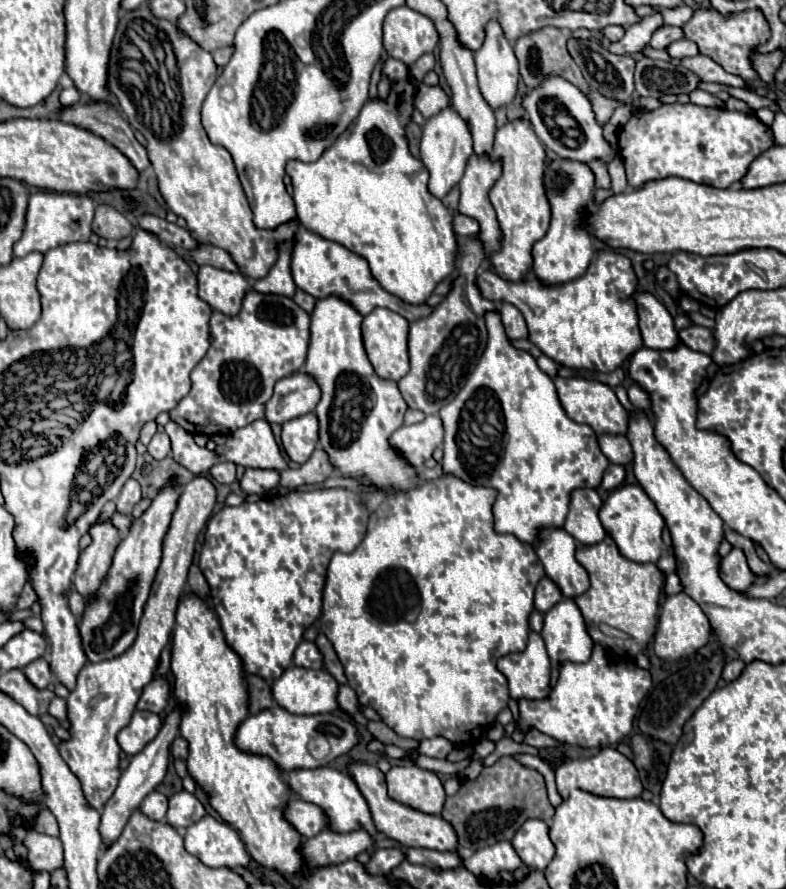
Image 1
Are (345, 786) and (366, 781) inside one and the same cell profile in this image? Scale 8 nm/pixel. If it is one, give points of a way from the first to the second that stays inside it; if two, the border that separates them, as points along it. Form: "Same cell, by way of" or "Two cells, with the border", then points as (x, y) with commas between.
Two cells, with the border (346, 771), (352, 776), (352, 780), (358, 786), (358, 790), (366, 799), (379, 833)

